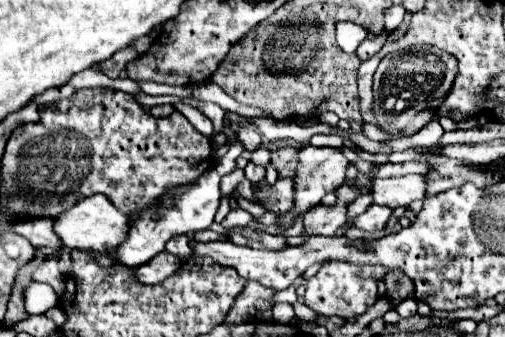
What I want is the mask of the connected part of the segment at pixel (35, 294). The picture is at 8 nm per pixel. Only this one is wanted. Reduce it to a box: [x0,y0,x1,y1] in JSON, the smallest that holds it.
[25,282,55,316]

